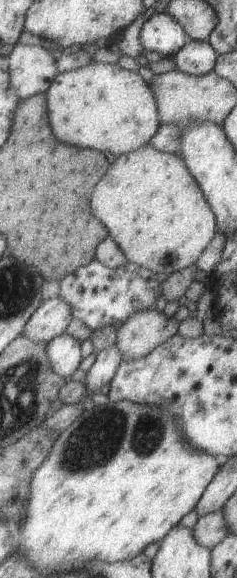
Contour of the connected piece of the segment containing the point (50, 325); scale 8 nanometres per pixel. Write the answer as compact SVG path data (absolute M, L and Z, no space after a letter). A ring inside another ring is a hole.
M58 294L43 301L29 320L23 335L35 342L49 343L67 330L73 318L71 303Z

